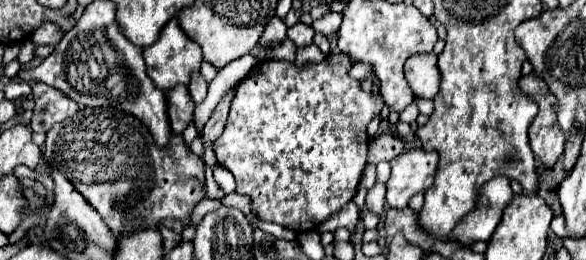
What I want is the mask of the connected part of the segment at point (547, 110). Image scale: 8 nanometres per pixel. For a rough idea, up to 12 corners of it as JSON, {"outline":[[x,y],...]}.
{"outline":[[535,73],[519,87],[539,105],[529,125],[531,151],[551,167],[565,147],[557,99]]}

